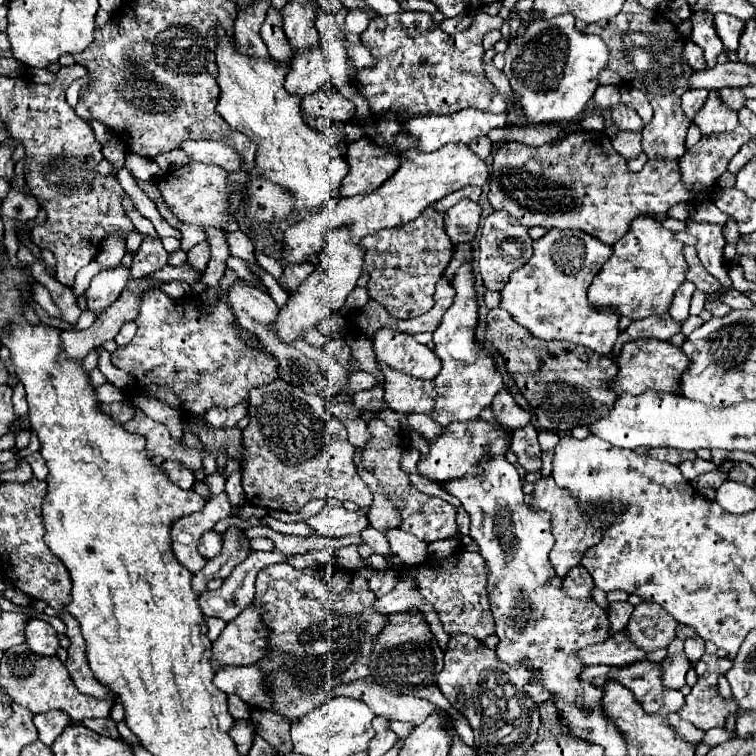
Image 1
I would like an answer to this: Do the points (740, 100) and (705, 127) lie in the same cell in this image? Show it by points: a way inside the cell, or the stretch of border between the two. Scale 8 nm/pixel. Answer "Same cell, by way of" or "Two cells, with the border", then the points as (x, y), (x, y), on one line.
Two cells, with the border (718, 91), (719, 96), (722, 98), (722, 101), (728, 107), (730, 107), (730, 109), (733, 109), (734, 111), (738, 112)

